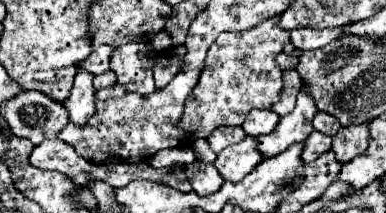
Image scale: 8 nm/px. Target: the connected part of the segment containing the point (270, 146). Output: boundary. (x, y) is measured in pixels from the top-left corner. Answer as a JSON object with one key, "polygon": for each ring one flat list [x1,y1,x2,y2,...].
{"polygon":[[302,90,298,94,296,108,290,114,282,116,278,126,270,134,256,138,256,150,262,154,262,160,282,154,286,148,290,148,296,142,306,142,306,138,314,130,312,120,316,112,318,110,314,100,306,94,306,90]]}

